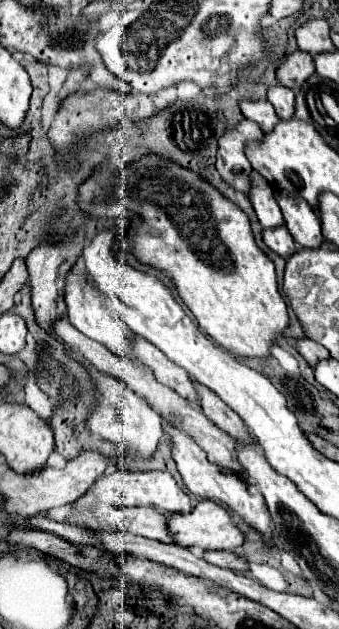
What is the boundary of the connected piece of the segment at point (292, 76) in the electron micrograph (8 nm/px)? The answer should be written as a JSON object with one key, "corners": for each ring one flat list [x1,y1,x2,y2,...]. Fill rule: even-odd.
{"corners":[[293,52,279,68,277,68,277,80,279,84,291,88,293,92,299,92,299,88,315,74,313,56,307,52]]}

